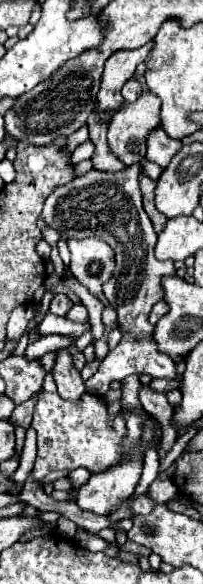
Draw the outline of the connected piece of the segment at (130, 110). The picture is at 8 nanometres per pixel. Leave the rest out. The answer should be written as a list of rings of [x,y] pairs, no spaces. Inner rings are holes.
[[[142,92],[132,104],[124,104],[108,124],[108,144],[124,164],[138,164],[146,156],[146,140],[160,126],[160,98]]]

